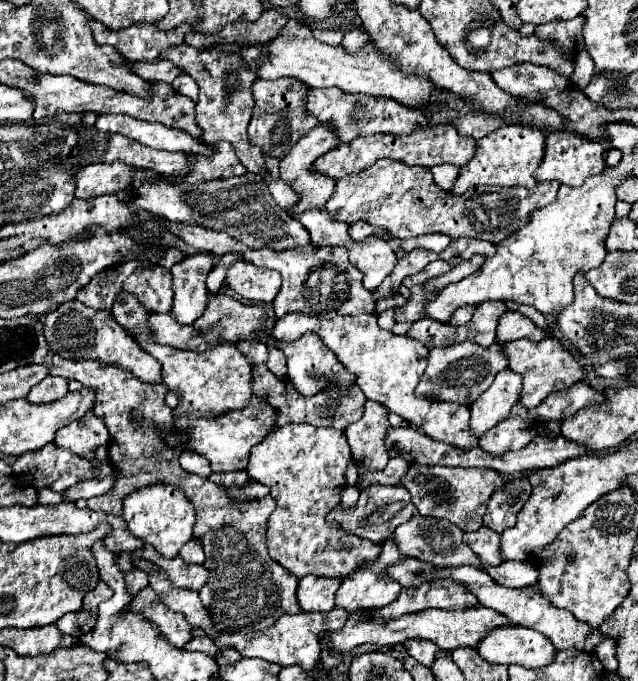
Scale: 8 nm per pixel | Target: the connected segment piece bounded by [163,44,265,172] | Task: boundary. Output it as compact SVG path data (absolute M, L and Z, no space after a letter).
M179 44L175 48L167 48L163 58L169 58L177 64L183 72L187 72L199 86L199 100L197 100L197 124L203 128L203 142L217 144L221 140L233 144L239 162L249 172L263 172L265 170L265 156L261 148L249 144L247 138L247 124L253 114L253 96L251 84L257 80L257 74L247 70L243 60L233 54L223 54L209 48L191 48L189 44Z

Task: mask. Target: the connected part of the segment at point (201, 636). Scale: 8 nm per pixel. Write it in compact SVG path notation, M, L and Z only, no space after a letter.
M193 628L193 638L185 644L185 650L203 652L203 654L209 654L209 656L219 656L219 654L227 652L229 648L219 648L201 628Z

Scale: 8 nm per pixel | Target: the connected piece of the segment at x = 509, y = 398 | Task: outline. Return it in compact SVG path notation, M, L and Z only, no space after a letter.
M501 370L493 384L471 404L471 432L483 436L497 422L505 420L511 406L519 400L521 376L511 370Z

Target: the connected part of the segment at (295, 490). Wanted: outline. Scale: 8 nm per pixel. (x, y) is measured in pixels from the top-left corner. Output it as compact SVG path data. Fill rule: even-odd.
M287 424L275 428L251 450L247 474L269 486L271 496L277 502L277 508L267 522L269 554L297 578L315 574L343 580L351 576L355 568L375 562L383 550L381 544L349 534L327 520L327 514L341 504L349 462L351 452L343 432L309 424Z

